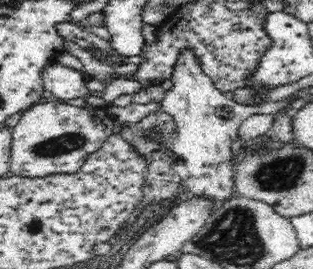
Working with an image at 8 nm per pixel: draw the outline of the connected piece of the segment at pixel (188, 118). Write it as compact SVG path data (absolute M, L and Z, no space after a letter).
M185 50L174 66L173 87L165 91L161 103L162 112L171 115L176 124L173 154L173 170L179 174L183 188L179 195L183 198L203 197L221 205L236 195L235 162L233 158L233 140L238 135L239 126L249 116L275 115L280 109L289 106L291 96L279 102L264 102L259 105L243 105L224 92L221 92L199 65L198 59L191 50Z

